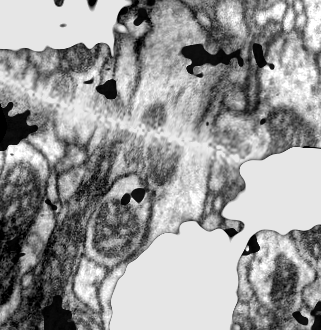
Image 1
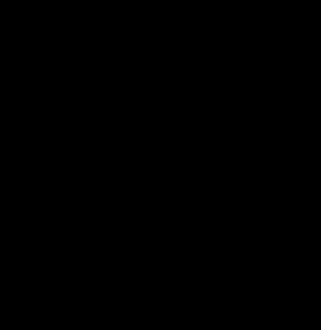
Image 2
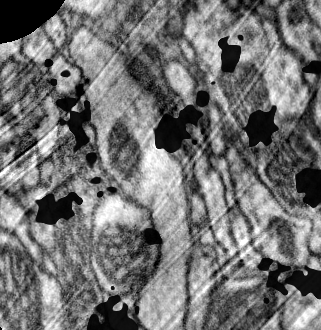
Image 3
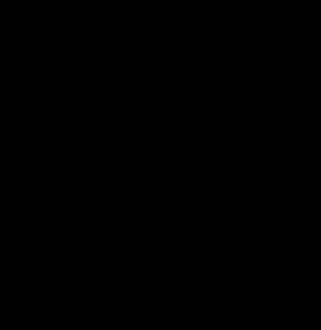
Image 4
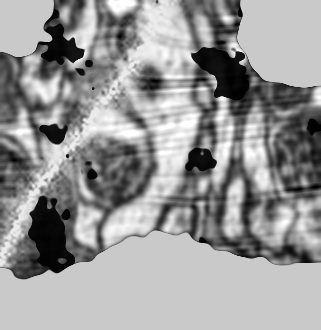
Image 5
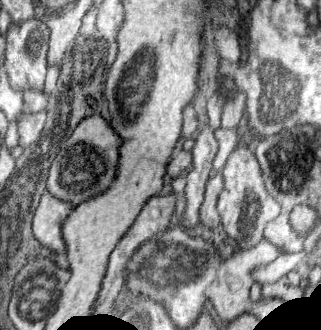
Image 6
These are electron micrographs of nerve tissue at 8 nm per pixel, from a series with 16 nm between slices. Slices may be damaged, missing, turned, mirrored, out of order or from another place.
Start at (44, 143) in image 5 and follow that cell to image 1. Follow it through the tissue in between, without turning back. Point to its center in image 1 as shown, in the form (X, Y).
(69, 182)

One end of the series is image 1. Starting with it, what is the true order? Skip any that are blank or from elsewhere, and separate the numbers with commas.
1, 6, 3, 5

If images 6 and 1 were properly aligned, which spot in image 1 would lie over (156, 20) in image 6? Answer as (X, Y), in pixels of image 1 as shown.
(165, 80)

